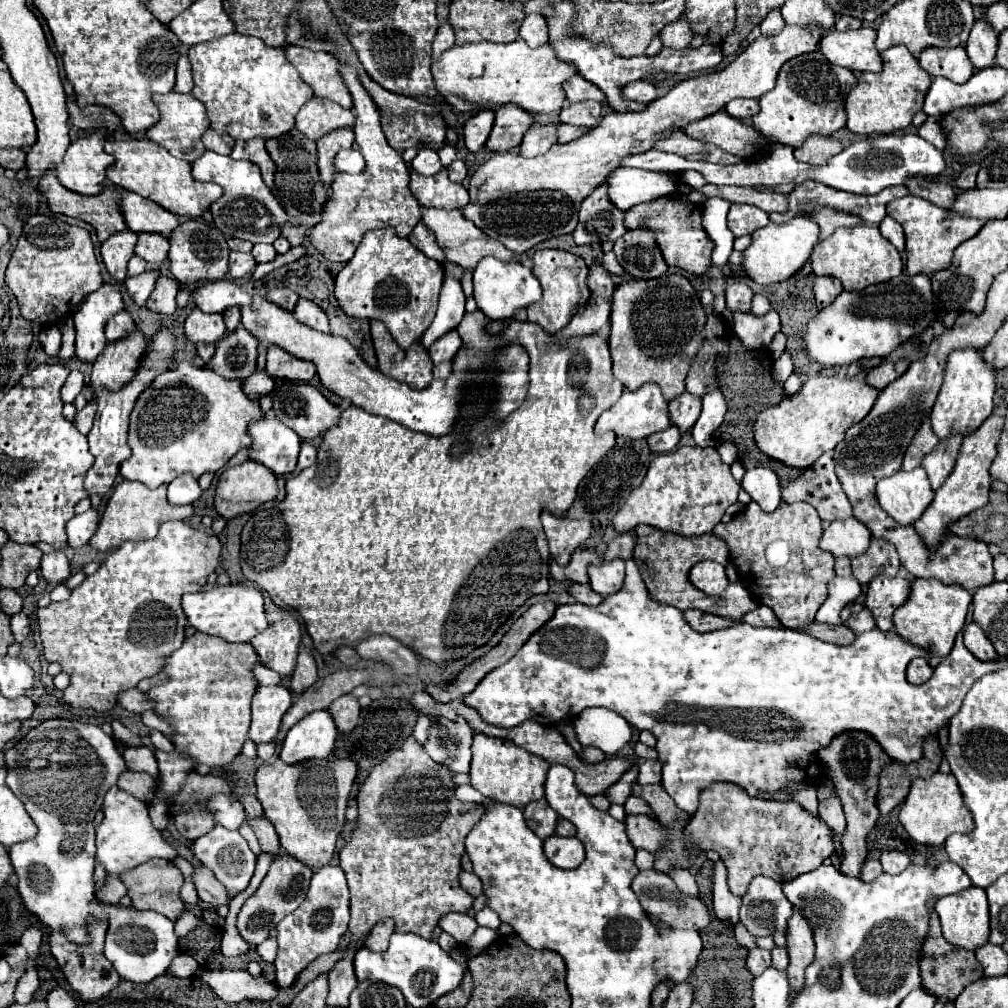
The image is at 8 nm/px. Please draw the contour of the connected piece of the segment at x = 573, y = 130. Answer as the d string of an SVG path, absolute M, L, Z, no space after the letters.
M558 124L558 138L556 142L558 144L566 144L578 136L582 136L584 132L588 132L588 128L580 128L580 126L570 126L570 124Z

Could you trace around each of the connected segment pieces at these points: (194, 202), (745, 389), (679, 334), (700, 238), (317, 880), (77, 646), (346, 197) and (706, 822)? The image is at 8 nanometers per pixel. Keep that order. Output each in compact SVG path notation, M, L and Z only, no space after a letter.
M152 140L106 142L104 150L116 158L114 166L110 166L108 170L108 180L114 186L136 192L142 198L148 198L178 216L200 218L210 208L210 204L216 202L224 192L218 184L194 180L192 166L188 162L174 158L164 146L154 144Z
M738 338L730 340L730 354L724 362L722 368L722 376L720 376L720 390L726 396L728 402L728 412L726 418L722 422L722 426L714 432L714 438L718 442L732 442L738 448L738 460L746 466L746 468L754 468L754 466L770 466L774 470L778 470L776 474L780 476L780 484L786 486L788 482L792 482L794 478L798 478L798 474L802 474L804 470L798 468L788 468L782 462L772 460L770 456L762 454L756 448L754 442L754 422L758 418L758 414L762 410L766 410L768 406L776 406L782 402L782 398L786 398L784 388L772 380L772 356L770 352L764 350L748 350L746 346L742 346L738 342Z
M668 274L658 280L630 278L616 286L612 300L610 354L614 376L626 390L656 382L666 402L678 398L686 390L684 378L702 346L700 330L706 324L706 312L692 284L682 274Z
M678 184L672 194L626 210L624 226L626 230L636 230L636 228L646 226L648 230L656 234L656 244L662 250L662 256L668 266L680 268L694 276L702 276L712 266L710 256L714 250L714 242L710 240L710 236L706 234L702 226L702 204L690 204L684 200L686 196L688 194L684 190L684 184Z
M324 866L314 872L306 900L286 916L278 926L278 956L276 956L276 984L280 988L290 988L298 974L318 956L330 954L338 948L342 936L348 930L350 920L350 894L346 878L340 866Z
M166 522L160 526L160 532L156 538L152 540L146 540L146 542L124 542L120 548L116 548L114 552L108 554L108 558L102 562L102 566L86 576L86 580L72 590L72 596L64 602L52 602L50 606L46 608L38 608L36 616L38 616L38 626L40 626L40 638L42 638L42 646L44 646L44 658L46 662L58 662L62 672L70 674L70 686L64 690L64 702L74 706L74 708L94 708L96 712L110 712L116 704L118 704L118 694L128 690L128 688L136 688L140 680L144 678L152 678L156 676L162 668L164 668L164 662L168 656L172 656L174 650L178 650L184 642L184 630L186 630L186 616L184 616L184 610L180 606L180 600L184 594L190 594L190 592L200 592L202 586L206 584L208 576L216 570L218 566L218 560L220 560L220 550L222 550L222 544L216 536L210 536L202 530L194 530L190 528L186 522Z
M340 62L340 72L344 76L346 86L350 88L350 94L354 98L354 114L356 114L356 142L360 146L360 152L366 158L366 168L358 176L350 174L336 174L336 180L332 184L332 198L328 198L324 212L322 212L322 222L320 226L314 226L310 230L308 238L310 244L328 260L334 262L348 262L352 260L358 244L362 242L364 234L374 228L386 228L392 226L396 228L400 238L408 238L408 234L414 230L414 226L422 220L420 214L420 204L414 196L410 196L410 172L406 168L406 162L402 160L400 152L394 150L382 132L380 126L380 112L374 106L374 102L368 98L368 92L364 86L358 82L358 76L350 66Z
M716 782L700 794L698 812L684 828L684 836L698 850L716 850L728 868L732 894L744 896L754 876L788 882L818 868L834 854L832 830L796 802L750 798L740 786Z

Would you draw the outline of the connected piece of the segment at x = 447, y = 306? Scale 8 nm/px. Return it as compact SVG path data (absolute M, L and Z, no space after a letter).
M442 262L442 264L446 268L446 278L444 278L444 284L442 284L442 290L440 290L440 304L438 304L436 318L422 336L422 344L426 348L434 340L444 336L446 332L454 330L460 324L460 320L464 318L464 314L466 314L466 310L464 310L466 296L462 292L462 286L460 286L460 282L454 282L454 278L450 278L452 262Z

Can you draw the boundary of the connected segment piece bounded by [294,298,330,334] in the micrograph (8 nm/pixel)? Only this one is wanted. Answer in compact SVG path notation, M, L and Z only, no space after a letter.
M302 298L302 300L298 302L296 310L294 310L294 316L296 316L298 322L302 322L302 324L306 324L306 326L318 330L318 332L330 334L330 326L328 326L328 318L326 318L326 314L324 314L314 302Z

